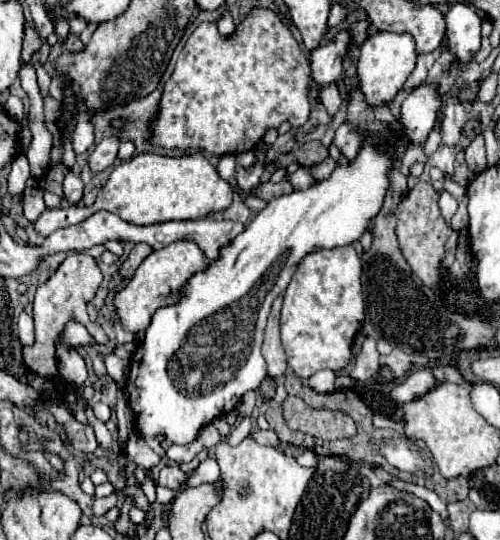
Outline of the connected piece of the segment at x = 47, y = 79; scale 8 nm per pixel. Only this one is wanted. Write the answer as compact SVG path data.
M35 52L32 57L32 63L35 67L37 74L37 81L40 88L40 94L42 94L42 98L46 98L49 95L49 86L51 84L51 76L45 70L43 65L40 63L40 53Z

